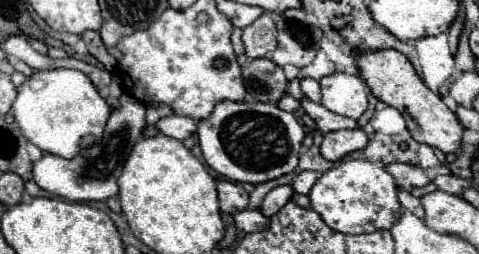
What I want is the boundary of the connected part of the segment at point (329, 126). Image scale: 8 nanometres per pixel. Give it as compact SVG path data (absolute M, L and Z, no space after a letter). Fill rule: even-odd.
M308 98L300 100L300 104L302 104L304 112L318 124L318 130L324 132L324 134L326 132L334 132L334 130L342 130L342 128L358 128L356 120L338 116L338 114L326 110L322 104L316 104L316 102L308 100Z

